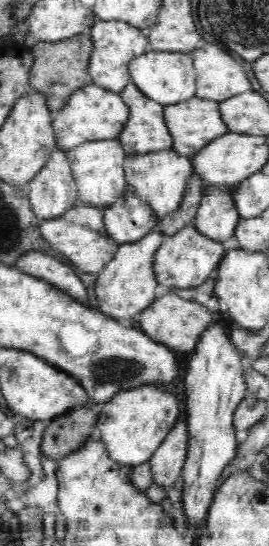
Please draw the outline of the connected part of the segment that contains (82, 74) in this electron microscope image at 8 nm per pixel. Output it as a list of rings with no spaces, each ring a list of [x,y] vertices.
[[[80,32],[56,43],[40,41],[30,50],[34,57],[30,70],[30,89],[46,94],[47,106],[52,113],[64,107],[65,101],[77,88],[93,83],[87,70],[93,52],[93,41],[88,32]]]

